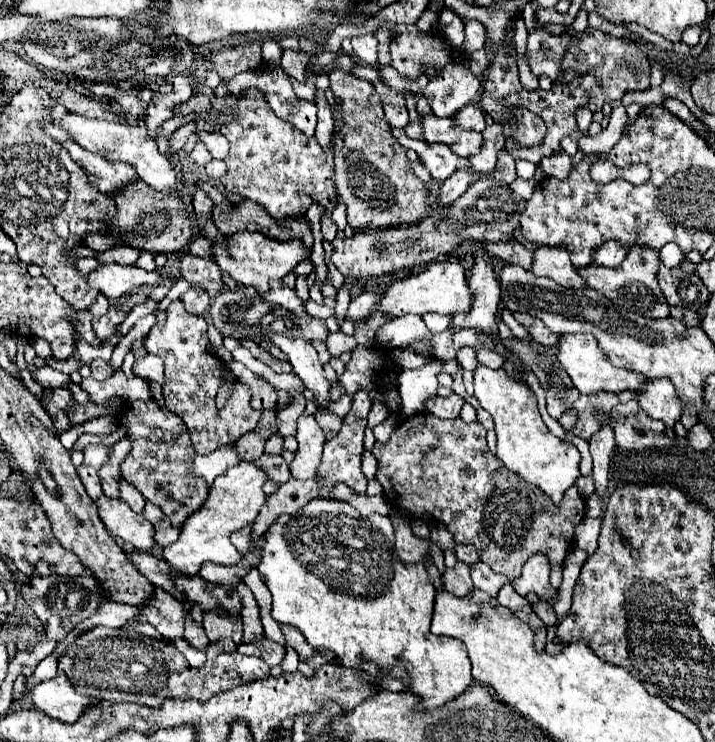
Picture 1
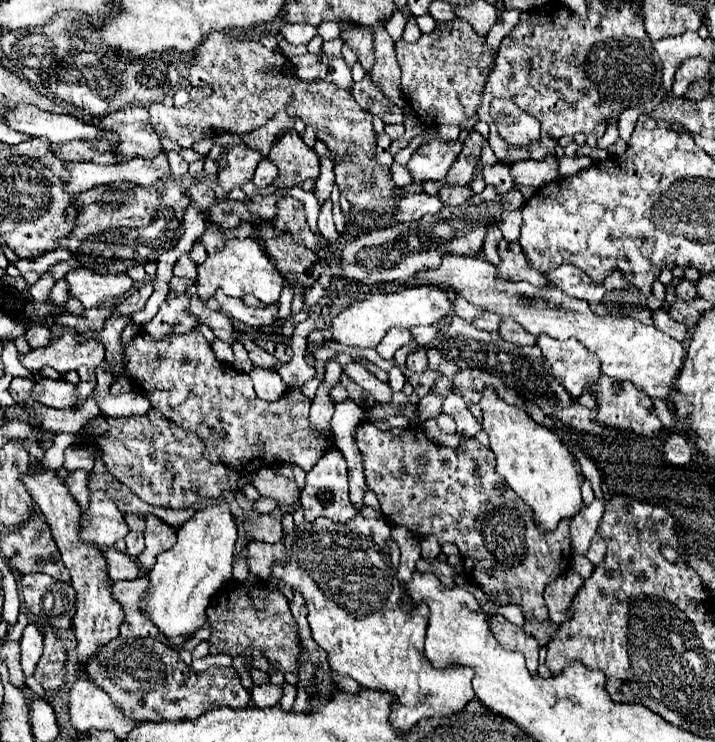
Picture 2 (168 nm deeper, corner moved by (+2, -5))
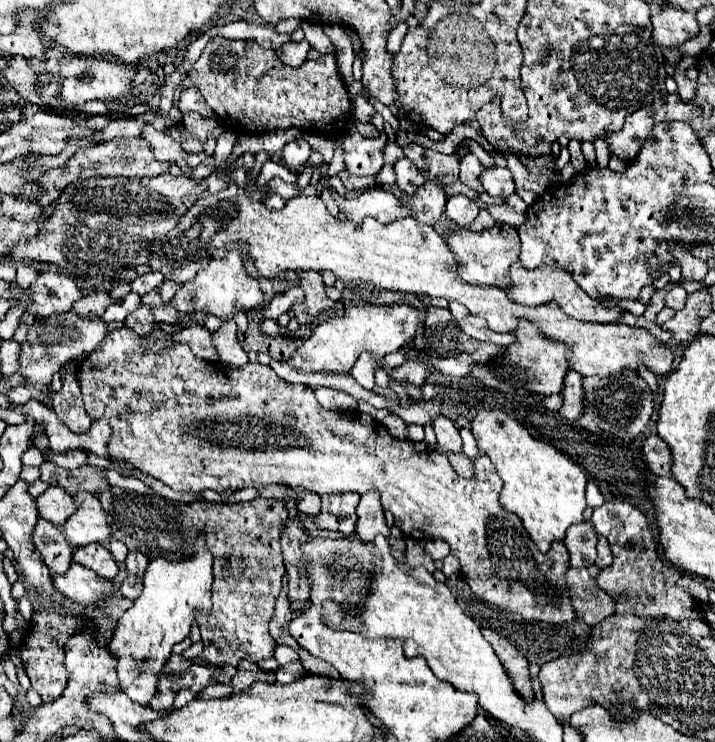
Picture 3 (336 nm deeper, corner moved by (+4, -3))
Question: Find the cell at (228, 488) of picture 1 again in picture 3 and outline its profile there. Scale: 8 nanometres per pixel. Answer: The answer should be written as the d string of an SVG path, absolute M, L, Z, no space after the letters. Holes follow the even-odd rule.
M203 534L195 540L197 552L191 560L169 562L155 558L143 578L143 592L135 600L115 628L113 640L109 644L111 654L117 658L117 678L121 692L125 692L133 702L147 706L157 694L159 672L163 670L171 648L189 636L189 628L195 620L195 610L211 610L211 584L213 584L213 556L205 546Z

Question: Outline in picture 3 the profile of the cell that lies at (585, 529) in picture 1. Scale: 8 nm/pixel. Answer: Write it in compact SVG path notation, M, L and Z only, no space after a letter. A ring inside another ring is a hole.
M599 536L599 542L597 542L597 560L595 560L595 564L599 566L599 568L605 568L605 566L609 566L613 562L613 554L611 554L611 550L609 550L609 544L607 544L607 540L603 538L603 536Z

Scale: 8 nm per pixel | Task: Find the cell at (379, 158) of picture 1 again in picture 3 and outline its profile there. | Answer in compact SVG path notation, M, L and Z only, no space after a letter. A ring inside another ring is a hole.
M215 36L207 42L201 58L193 64L189 72L191 84L201 92L207 104L217 112L221 124L233 132L253 132L265 134L267 130L307 130L310 126L323 128L341 128L345 116L349 114L351 100L347 90L337 74L335 54L323 54L319 60L305 60L301 66L291 68L283 64L275 50L265 50L253 40L229 40L223 36Z

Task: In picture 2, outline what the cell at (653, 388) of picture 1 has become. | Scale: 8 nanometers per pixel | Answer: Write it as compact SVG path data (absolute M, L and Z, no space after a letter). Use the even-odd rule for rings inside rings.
M601 376L601 380L591 388L591 392L597 396L599 402L599 416L597 416L599 422L621 430L633 430L649 438L659 438L663 434L663 424L653 408L653 400L645 396L645 392L641 392L637 386L629 384L627 380L619 382L619 380L611 380L609 376Z

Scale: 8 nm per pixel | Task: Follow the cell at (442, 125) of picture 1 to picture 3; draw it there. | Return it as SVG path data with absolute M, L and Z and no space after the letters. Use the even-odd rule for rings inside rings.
M409 158L397 160L393 170L395 170L395 186L399 190L403 190L405 194L409 194L409 196L413 192L417 192L417 188L421 188L425 184L423 174L415 168L415 164Z

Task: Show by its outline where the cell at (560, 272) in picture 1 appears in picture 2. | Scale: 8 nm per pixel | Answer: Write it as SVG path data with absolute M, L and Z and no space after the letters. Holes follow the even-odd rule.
M499 242L499 256L501 256L501 266L499 266L499 276L505 280L527 280L533 286L549 286L549 280L545 272L533 268L527 262L525 252L521 252L519 242Z

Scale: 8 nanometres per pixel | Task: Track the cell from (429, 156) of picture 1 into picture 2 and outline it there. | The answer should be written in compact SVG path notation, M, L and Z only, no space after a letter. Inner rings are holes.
M445 184L441 190L439 190L439 196L443 200L445 206L457 206L457 204L463 204L465 200L471 198L471 188L469 186L457 186L457 184Z

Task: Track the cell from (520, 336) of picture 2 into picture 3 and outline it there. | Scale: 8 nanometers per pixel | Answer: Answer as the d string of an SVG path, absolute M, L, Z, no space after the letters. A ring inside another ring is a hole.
M467 316L459 322L459 328L469 336L469 338L475 338L475 340L485 340L485 342L493 342L497 346L507 346L511 342L515 342L515 336L511 332L507 334L499 334L499 332L493 332L489 330L487 322L481 320L481 318L475 318L475 316Z

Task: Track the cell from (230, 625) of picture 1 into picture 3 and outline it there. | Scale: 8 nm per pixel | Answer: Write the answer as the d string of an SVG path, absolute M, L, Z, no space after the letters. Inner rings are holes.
M109 486L97 498L107 514L107 522L111 522L111 538L121 540L129 550L143 552L147 558L191 558L195 554L195 534L205 534L207 548L213 554L213 608L211 612L197 612L205 648L201 658L193 658L193 664L209 662L211 666L219 666L221 670L213 672L213 678L219 684L229 684L231 664L243 658L259 662L273 656L275 640L267 628L285 574L279 536L287 520L287 508L281 500L259 498L241 504L199 500L183 504L157 494L127 492L119 486Z

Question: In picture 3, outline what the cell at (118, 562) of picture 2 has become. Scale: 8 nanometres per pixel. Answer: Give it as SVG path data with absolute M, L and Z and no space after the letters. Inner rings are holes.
M87 544L77 548L73 554L73 560L79 562L81 566L91 568L95 574L103 578L115 578L119 572L117 562L113 560L111 552L103 544Z

